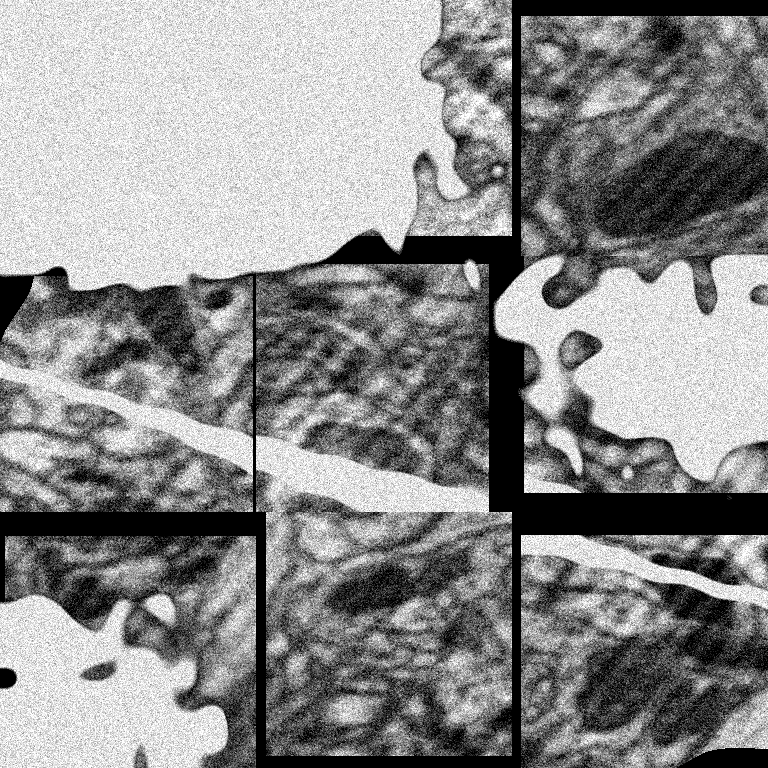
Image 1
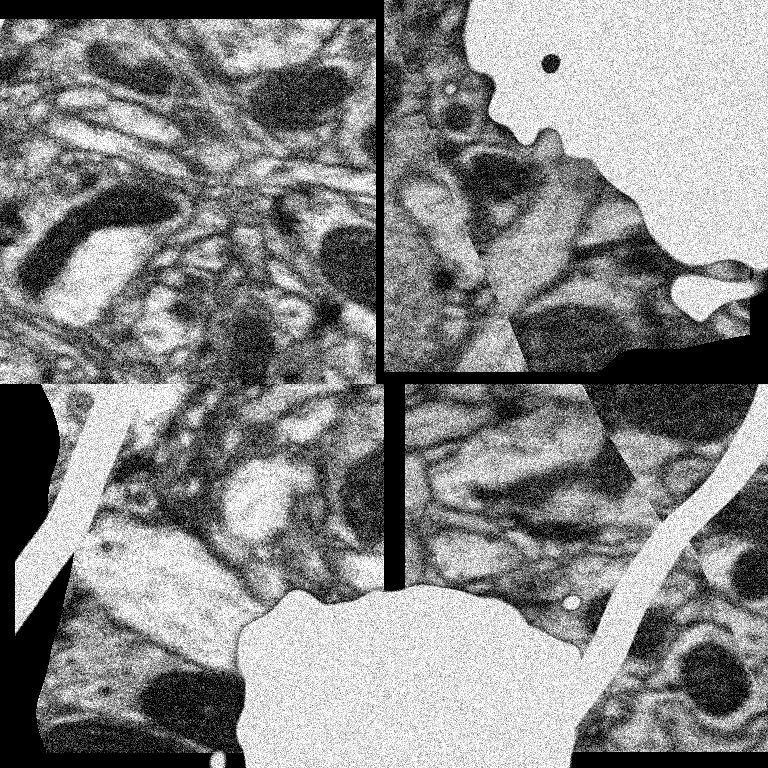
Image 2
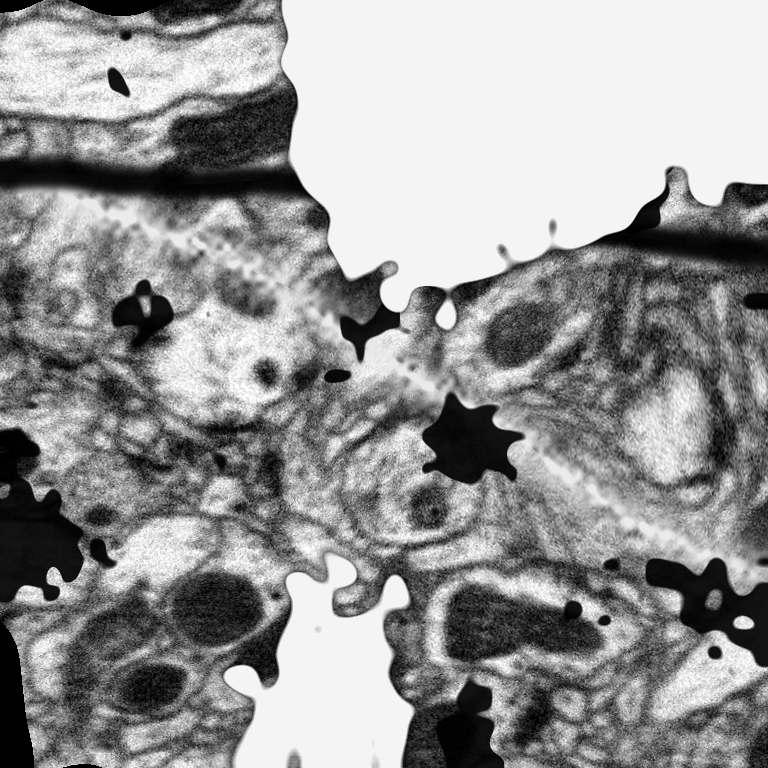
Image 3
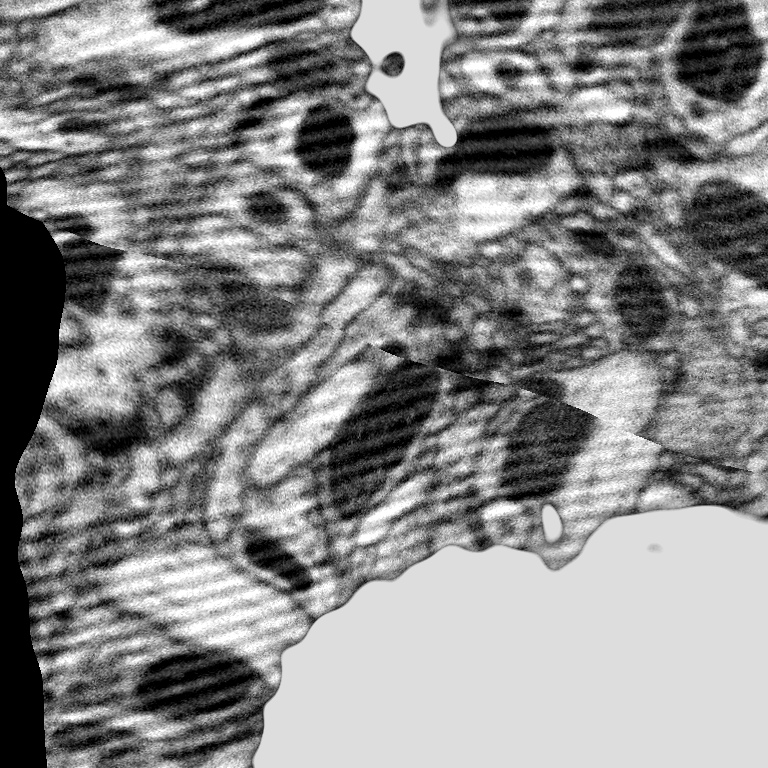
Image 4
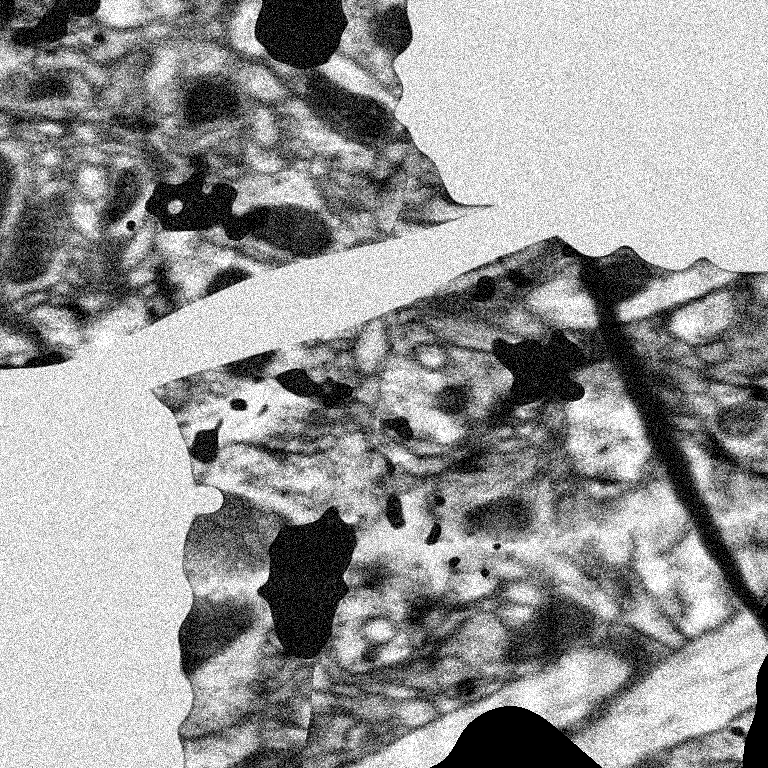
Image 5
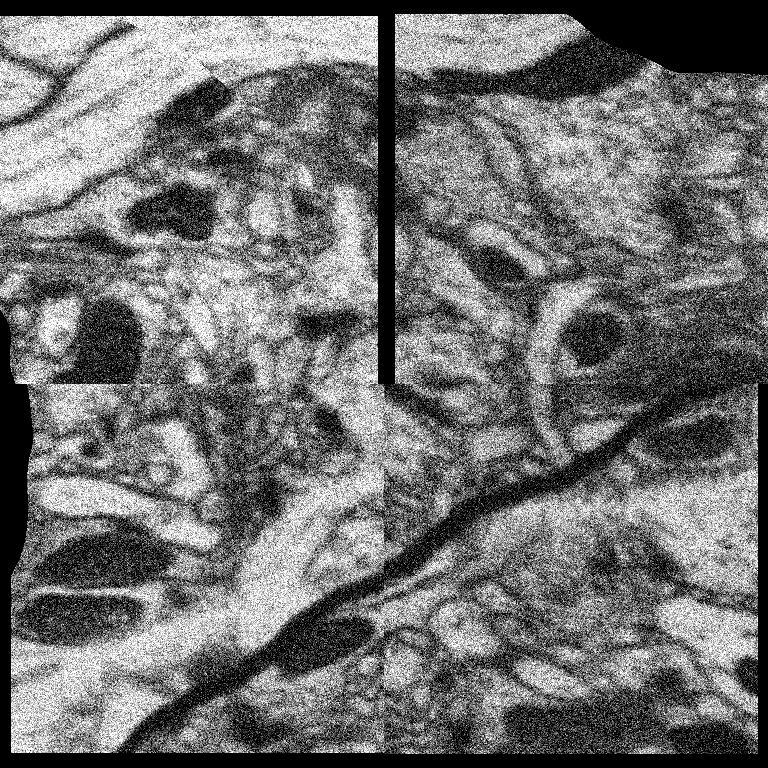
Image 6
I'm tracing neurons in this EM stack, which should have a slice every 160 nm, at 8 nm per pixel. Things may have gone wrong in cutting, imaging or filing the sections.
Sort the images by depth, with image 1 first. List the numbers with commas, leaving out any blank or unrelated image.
1, 6, 5, 3, 2, 4

